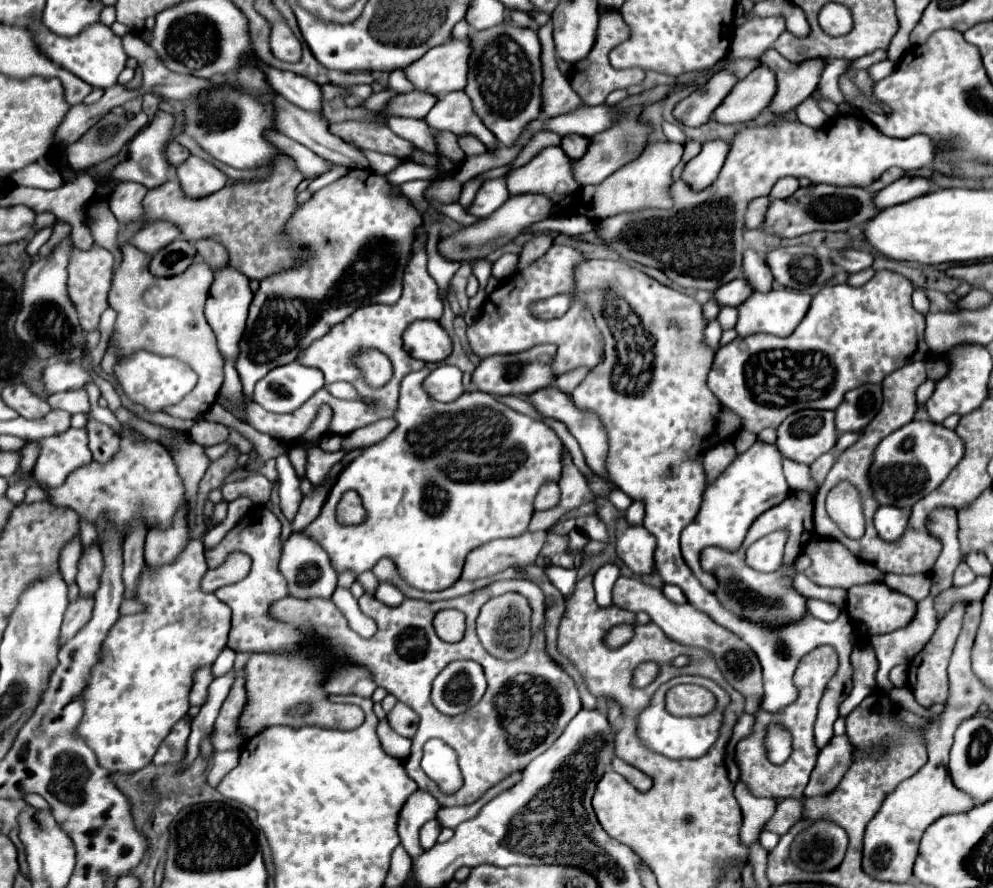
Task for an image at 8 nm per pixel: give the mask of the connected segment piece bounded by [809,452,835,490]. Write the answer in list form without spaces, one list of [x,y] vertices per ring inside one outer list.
[[[827,452],[827,454],[823,454],[821,458],[817,458],[817,460],[809,466],[809,470],[811,470],[811,478],[813,478],[817,490],[821,488],[821,484],[823,484],[823,480],[825,480],[827,472],[831,470],[833,462],[835,462],[835,456],[833,456],[831,452]]]

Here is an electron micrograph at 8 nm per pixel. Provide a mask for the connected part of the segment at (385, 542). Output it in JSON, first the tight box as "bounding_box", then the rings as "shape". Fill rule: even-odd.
{"bounding_box":[303,368,565,592],"shape":[[[423,368],[419,372],[411,372],[403,378],[401,382],[401,396],[399,396],[399,408],[395,412],[395,420],[399,422],[399,426],[381,442],[373,444],[373,446],[367,446],[363,450],[361,456],[357,456],[349,466],[343,468],[343,472],[339,474],[339,478],[335,480],[329,496],[327,496],[327,502],[321,510],[321,514],[303,530],[303,532],[309,532],[309,536],[313,536],[313,540],[317,540],[325,552],[329,552],[329,558],[333,558],[333,566],[337,568],[337,572],[343,572],[343,570],[353,570],[355,574],[361,574],[365,570],[371,570],[381,558],[391,558],[401,576],[413,586],[413,588],[419,588],[419,590],[427,590],[427,592],[433,592],[433,590],[443,590],[447,586],[451,586],[459,576],[461,576],[461,568],[463,568],[463,562],[465,562],[465,556],[489,542],[489,540],[495,540],[495,538],[513,538],[513,536],[521,536],[523,532],[527,532],[527,526],[529,526],[529,520],[533,516],[533,500],[539,492],[539,488],[547,482],[559,482],[561,480],[561,474],[563,474],[563,458],[565,458],[565,446],[561,442],[561,438],[549,428],[545,426],[541,420],[533,420],[531,416],[525,416],[525,414],[519,414],[515,410],[511,410],[509,406],[505,406],[503,402],[495,400],[491,394],[485,394],[485,392],[469,392],[465,396],[461,396],[459,400],[451,402],[451,404],[441,404],[437,400],[433,400],[425,390],[423,390],[423,380],[429,376],[429,368]],[[347,490],[355,490],[359,492],[361,500],[363,500],[363,506],[367,510],[367,520],[363,524],[357,524],[357,526],[341,526],[335,518],[335,508],[341,500],[341,494],[347,492]]]}

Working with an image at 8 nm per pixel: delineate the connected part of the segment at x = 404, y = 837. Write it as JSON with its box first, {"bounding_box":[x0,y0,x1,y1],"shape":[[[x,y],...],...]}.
{"bounding_box":[397,788,441,858],"shape":[[[417,788],[403,804],[399,812],[397,832],[399,832],[401,844],[405,846],[411,858],[417,858],[423,854],[423,848],[419,848],[419,829],[424,823],[436,817],[439,808],[441,806],[433,798],[433,794],[421,788]]]}

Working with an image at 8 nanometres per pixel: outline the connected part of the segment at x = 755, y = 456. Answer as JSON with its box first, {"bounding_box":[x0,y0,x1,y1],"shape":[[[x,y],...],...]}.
{"bounding_box":[681,442,789,592],"shape":[[[755,442],[747,452],[737,456],[737,460],[717,478],[715,484],[707,486],[699,514],[681,532],[681,552],[685,562],[689,564],[693,574],[701,580],[701,584],[705,584],[705,588],[709,588],[711,592],[715,592],[717,588],[717,578],[701,568],[699,564],[701,550],[707,546],[737,550],[753,520],[761,512],[769,510],[773,504],[779,504],[789,494],[789,486],[785,482],[781,462],[783,456],[779,454],[775,444]]]}

